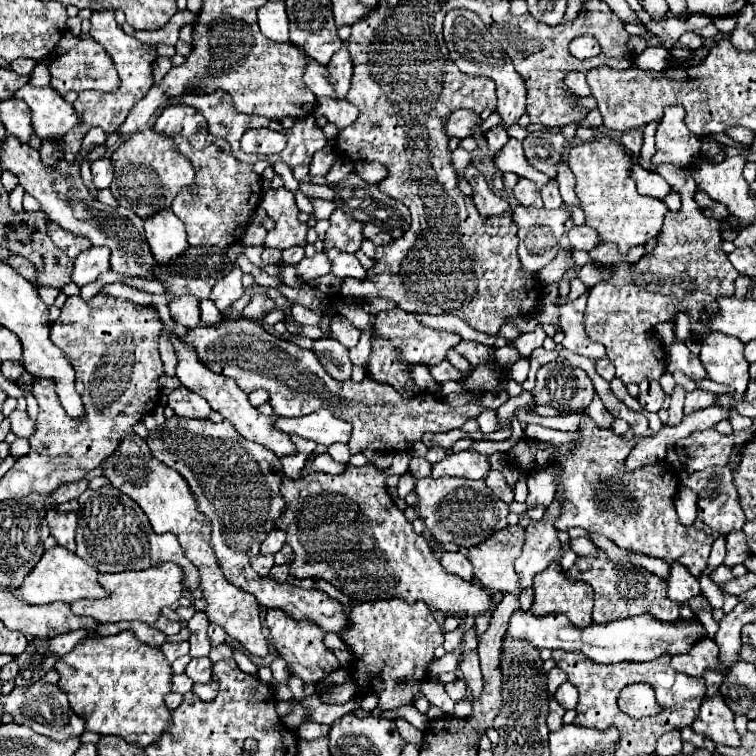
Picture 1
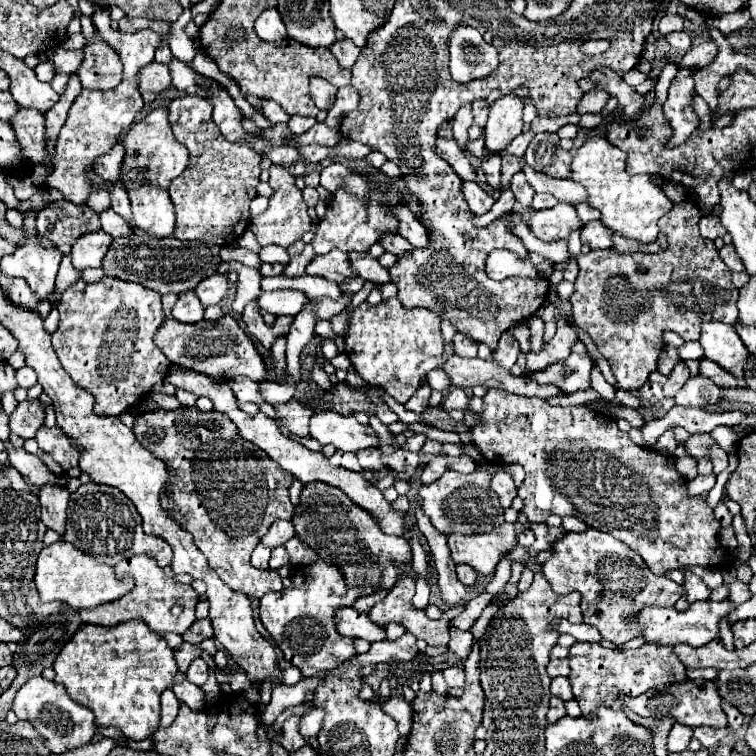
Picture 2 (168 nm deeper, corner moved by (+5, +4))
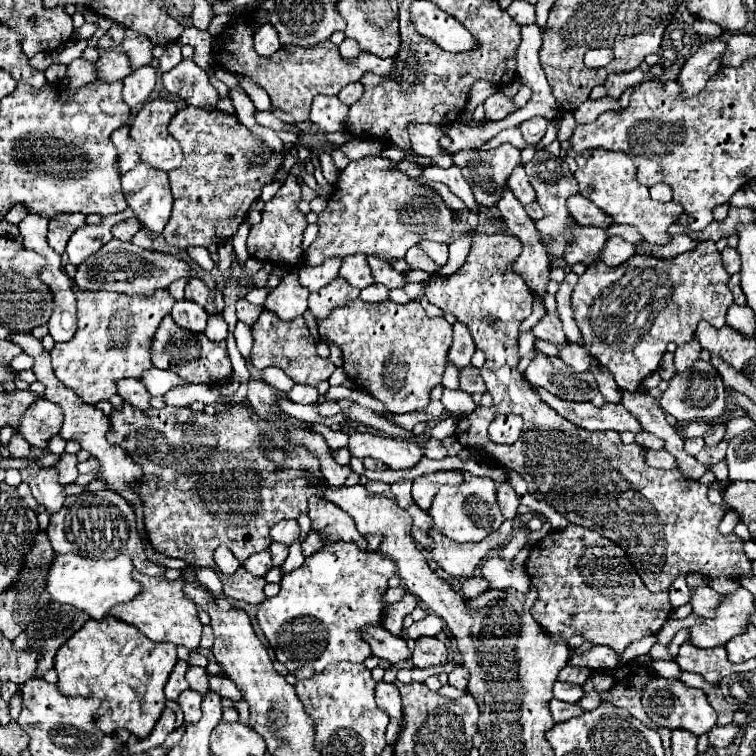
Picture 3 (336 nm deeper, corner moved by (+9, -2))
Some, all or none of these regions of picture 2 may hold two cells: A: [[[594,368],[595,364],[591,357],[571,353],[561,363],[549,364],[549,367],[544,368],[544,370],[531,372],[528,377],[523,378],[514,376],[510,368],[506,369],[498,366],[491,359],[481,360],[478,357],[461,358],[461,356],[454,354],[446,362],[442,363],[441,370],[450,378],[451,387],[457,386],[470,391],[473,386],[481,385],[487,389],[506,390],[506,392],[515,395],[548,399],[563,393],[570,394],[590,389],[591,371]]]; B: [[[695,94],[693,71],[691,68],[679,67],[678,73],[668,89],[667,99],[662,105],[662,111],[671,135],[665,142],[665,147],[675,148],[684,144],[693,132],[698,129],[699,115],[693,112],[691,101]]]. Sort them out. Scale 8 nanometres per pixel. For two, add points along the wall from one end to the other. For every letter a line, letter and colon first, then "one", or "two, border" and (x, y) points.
A: two, border (528, 377), (537, 383), (551, 383), (562, 393)
B: one

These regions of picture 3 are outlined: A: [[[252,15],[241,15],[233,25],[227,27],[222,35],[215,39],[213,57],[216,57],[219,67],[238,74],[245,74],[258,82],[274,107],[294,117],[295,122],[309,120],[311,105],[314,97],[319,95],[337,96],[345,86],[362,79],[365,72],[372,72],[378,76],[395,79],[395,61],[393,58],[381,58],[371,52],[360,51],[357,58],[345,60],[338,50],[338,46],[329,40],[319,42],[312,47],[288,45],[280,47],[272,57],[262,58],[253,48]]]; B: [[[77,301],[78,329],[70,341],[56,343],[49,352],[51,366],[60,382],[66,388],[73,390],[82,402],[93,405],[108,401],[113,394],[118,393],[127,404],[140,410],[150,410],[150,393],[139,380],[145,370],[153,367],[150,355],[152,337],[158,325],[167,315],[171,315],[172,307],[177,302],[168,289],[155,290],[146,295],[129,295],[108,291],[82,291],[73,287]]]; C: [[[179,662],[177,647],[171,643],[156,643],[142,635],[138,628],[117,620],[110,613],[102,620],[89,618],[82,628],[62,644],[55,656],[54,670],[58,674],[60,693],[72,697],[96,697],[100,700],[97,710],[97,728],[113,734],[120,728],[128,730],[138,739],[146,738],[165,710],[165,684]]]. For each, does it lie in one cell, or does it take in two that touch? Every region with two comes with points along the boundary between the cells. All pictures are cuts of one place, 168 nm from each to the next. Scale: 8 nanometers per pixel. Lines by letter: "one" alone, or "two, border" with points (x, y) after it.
A: one
B: two, border (138, 379), (136, 377), (122, 377), (115, 385), (117, 392)
C: one

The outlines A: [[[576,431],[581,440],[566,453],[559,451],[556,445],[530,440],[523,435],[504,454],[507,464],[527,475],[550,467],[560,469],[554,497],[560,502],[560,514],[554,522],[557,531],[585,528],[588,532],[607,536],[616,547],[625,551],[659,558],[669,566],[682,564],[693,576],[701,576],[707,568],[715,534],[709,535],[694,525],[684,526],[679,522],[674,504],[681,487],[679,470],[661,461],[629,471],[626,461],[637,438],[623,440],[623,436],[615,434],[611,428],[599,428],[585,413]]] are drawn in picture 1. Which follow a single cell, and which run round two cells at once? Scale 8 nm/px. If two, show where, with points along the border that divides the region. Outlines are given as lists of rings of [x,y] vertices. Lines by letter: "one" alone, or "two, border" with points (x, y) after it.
A: one

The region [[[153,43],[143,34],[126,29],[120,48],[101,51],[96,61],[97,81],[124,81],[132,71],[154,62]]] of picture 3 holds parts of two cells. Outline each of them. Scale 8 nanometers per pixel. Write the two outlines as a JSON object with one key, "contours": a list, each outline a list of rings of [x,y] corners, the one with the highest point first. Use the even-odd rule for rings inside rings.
{"contours":[[[[126,29],[124,40],[120,50],[125,52],[131,60],[133,71],[144,65],[151,65],[154,62],[153,43],[143,34],[137,34],[133,30]]],[[[116,48],[114,51],[101,51],[95,64],[97,81],[123,82],[124,78],[133,71],[131,60],[127,58],[126,53],[121,51],[120,48]]]]}

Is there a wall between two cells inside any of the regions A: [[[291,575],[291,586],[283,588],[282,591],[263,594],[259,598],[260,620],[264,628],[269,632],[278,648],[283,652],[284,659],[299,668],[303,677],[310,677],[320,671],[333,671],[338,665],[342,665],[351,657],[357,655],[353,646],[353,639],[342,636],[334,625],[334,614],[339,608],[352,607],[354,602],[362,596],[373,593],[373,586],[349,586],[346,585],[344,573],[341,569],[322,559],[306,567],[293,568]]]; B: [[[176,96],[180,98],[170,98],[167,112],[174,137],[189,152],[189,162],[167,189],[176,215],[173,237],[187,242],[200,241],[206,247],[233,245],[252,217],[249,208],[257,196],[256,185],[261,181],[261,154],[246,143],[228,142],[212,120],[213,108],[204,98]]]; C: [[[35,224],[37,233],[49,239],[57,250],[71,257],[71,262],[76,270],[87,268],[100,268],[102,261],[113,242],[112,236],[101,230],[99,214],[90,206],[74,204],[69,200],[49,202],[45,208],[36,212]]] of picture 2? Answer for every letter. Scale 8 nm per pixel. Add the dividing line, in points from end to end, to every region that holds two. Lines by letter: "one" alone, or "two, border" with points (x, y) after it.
A: one
B: one
C: two, border (100, 229), (82, 235), (71, 246), (69, 254)

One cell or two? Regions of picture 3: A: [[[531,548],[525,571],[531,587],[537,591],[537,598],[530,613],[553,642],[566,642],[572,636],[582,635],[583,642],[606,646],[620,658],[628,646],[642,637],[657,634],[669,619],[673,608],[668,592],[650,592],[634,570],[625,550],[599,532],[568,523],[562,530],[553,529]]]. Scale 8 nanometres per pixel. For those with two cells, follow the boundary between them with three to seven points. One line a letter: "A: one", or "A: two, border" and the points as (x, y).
A: one

